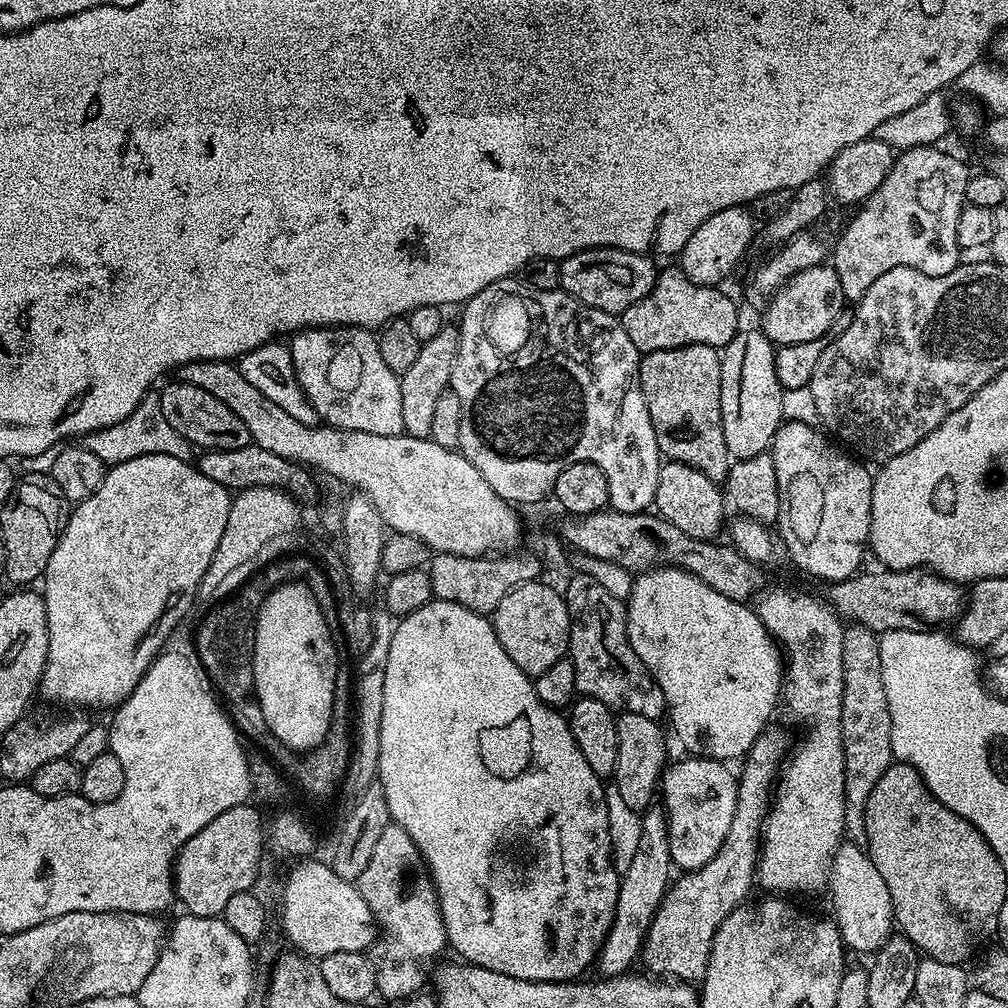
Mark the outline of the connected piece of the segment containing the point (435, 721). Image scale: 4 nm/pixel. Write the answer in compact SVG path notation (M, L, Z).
M433 599L426 606L414 610L410 615L403 617L397 623L394 642L390 642L390 658L386 662L386 699L382 702L382 750L380 751L380 771L378 783L386 794L386 806L391 823L397 824L406 834L410 834L413 846L420 853L420 859L426 865L426 871L432 877L432 886L436 893L440 917L444 923L444 932L448 935L448 944L457 952L461 961L476 964L479 968L494 970L506 974L510 978L519 980L543 980L545 982L572 982L580 976L588 967L593 967L597 959L597 953L603 946L605 936L611 928L612 919L615 917L616 903L618 902L618 890L620 889L621 873L612 859L612 843L610 842L610 822L606 818L606 798L603 787L598 786L598 777L588 771L586 758L580 756L579 750L574 747L572 731L567 719L557 709L543 704L536 693L536 685L514 662L510 662L510 654L502 650L502 642L498 642L498 634L494 634L492 621L488 616L480 616L477 612L466 610L454 602Z

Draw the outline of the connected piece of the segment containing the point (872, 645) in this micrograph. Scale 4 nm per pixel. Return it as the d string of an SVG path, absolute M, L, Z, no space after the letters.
M860 624L845 627L842 642L842 750L844 751L844 830L851 843L867 845L866 802L878 778L894 762L890 742L890 710L882 682L880 636Z

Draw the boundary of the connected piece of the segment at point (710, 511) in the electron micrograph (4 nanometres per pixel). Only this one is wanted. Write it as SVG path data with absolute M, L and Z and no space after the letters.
M668 462L658 474L658 494L656 495L655 511L663 519L668 520L682 534L690 534L695 540L715 541L724 524L724 508L726 496L717 481L706 478L702 470L694 470L685 464Z

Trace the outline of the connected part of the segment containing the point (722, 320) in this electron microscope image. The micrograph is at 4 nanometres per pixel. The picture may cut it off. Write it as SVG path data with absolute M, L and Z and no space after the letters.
M672 266L657 275L656 285L646 298L619 313L618 319L641 354L691 344L705 344L722 350L742 328L736 303L719 287L690 282L679 267Z

